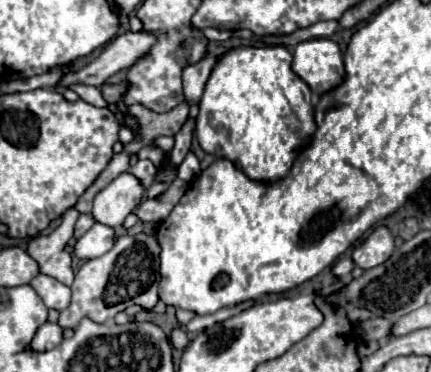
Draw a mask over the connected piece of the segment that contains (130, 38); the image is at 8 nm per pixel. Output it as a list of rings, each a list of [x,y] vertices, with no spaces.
[[[124,33],[110,41],[104,51],[80,71],[72,71],[64,75],[56,85],[74,87],[74,85],[94,85],[100,87],[108,77],[116,71],[128,69],[132,61],[144,55],[154,45],[154,37],[150,33]]]

